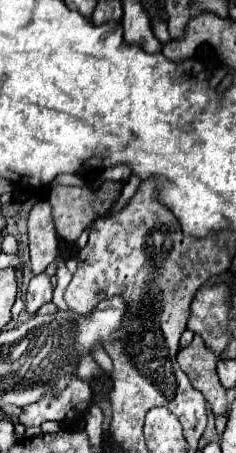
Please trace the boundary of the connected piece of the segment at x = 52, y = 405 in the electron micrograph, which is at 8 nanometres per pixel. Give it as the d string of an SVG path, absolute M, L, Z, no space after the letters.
M73 376L69 382L69 388L61 392L59 398L51 398L51 400L43 398L35 404L25 406L25 412L19 416L19 420L25 426L41 426L47 420L61 422L65 418L75 418L79 414L85 414L89 404L91 404L89 384Z

